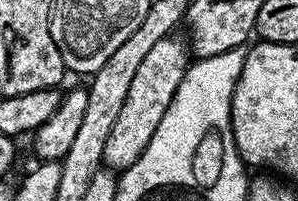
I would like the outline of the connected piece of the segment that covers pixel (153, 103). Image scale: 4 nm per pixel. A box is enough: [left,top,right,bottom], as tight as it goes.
[103,34,189,170]

